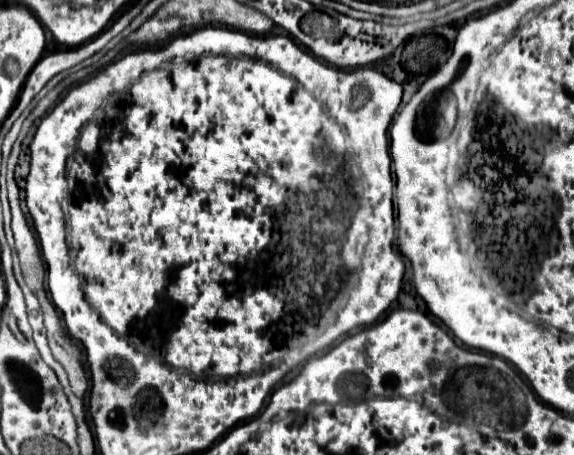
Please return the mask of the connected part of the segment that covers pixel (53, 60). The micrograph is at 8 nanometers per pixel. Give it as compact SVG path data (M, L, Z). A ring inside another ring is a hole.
M105 32L101 36L93 39L87 44L82 44L75 50L67 50L67 52L55 52L55 54L49 54L45 58L41 58L37 62L37 66L33 68L33 72L27 76L25 80L25 86L23 86L23 92L21 92L21 102L27 106L33 96L55 76L59 74L61 70L67 70L79 62L83 62L85 58L91 57L96 52L102 50L111 38L115 36L117 32Z

